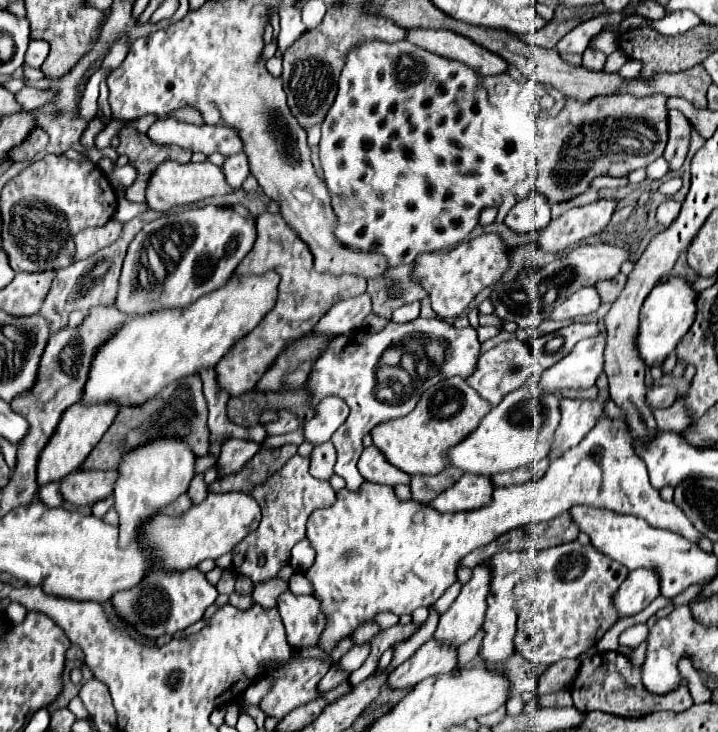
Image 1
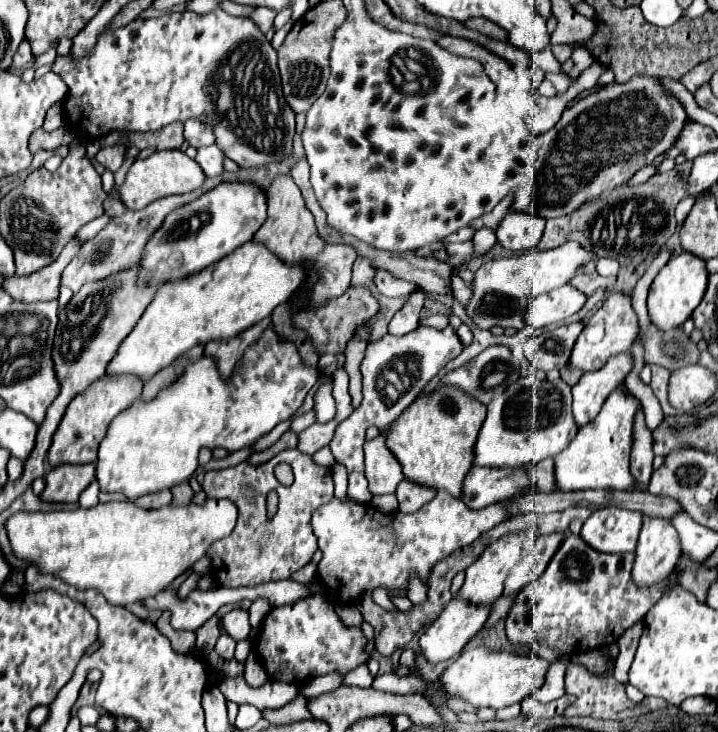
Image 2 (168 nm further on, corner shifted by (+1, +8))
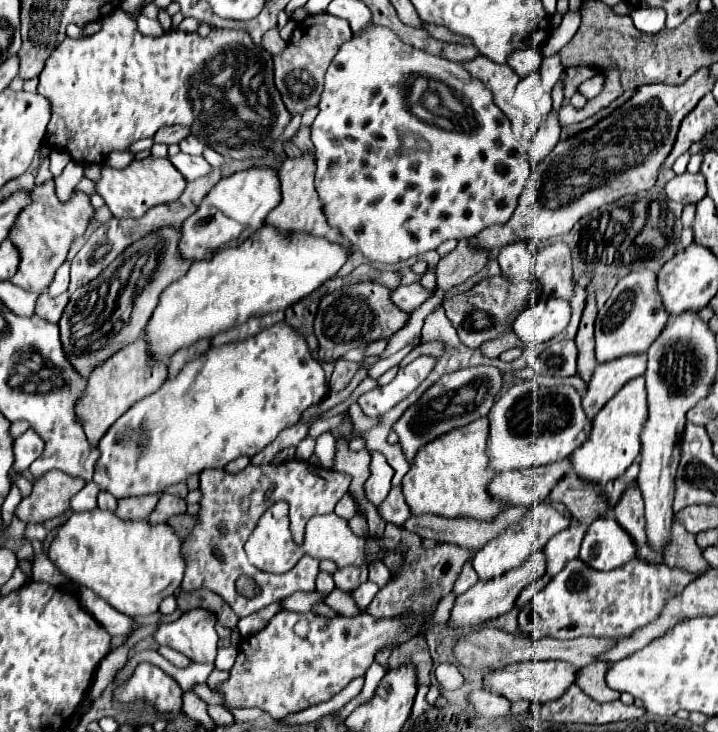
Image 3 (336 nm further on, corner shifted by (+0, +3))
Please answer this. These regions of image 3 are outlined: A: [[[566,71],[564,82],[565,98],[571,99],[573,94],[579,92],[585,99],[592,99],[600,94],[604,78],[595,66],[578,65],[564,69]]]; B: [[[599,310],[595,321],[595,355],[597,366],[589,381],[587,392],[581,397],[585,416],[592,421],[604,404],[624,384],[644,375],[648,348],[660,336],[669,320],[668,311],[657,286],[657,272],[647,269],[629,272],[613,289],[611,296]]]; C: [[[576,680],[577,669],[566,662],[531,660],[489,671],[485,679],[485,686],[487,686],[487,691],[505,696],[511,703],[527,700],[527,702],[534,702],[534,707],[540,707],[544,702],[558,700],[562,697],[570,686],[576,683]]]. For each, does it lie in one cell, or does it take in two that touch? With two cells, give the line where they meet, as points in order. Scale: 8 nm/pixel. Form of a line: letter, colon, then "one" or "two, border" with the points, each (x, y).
A: two, border (599, 73), (581, 82), (576, 88), (577, 91)
B: two, border (644, 353), (628, 353), (597, 364)
C: one

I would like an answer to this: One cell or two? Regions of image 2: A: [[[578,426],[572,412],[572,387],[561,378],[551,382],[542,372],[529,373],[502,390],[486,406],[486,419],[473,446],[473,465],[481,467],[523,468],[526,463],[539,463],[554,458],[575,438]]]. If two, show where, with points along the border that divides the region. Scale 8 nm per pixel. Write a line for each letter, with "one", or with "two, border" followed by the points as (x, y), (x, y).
A: one

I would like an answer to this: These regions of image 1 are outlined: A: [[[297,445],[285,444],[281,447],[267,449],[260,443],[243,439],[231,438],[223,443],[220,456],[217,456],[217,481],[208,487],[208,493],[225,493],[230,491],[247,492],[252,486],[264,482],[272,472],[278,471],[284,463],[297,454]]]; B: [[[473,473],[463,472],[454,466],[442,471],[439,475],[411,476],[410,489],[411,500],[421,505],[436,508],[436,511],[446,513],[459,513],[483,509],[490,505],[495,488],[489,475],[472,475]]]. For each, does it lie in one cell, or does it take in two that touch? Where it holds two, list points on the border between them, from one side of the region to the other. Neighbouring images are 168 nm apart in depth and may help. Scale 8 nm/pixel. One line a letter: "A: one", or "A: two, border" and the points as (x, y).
A: two, border (262, 445), (259, 451), (239, 470), (217, 480)
B: two, border (463, 472), (457, 480), (440, 492), (429, 505)

